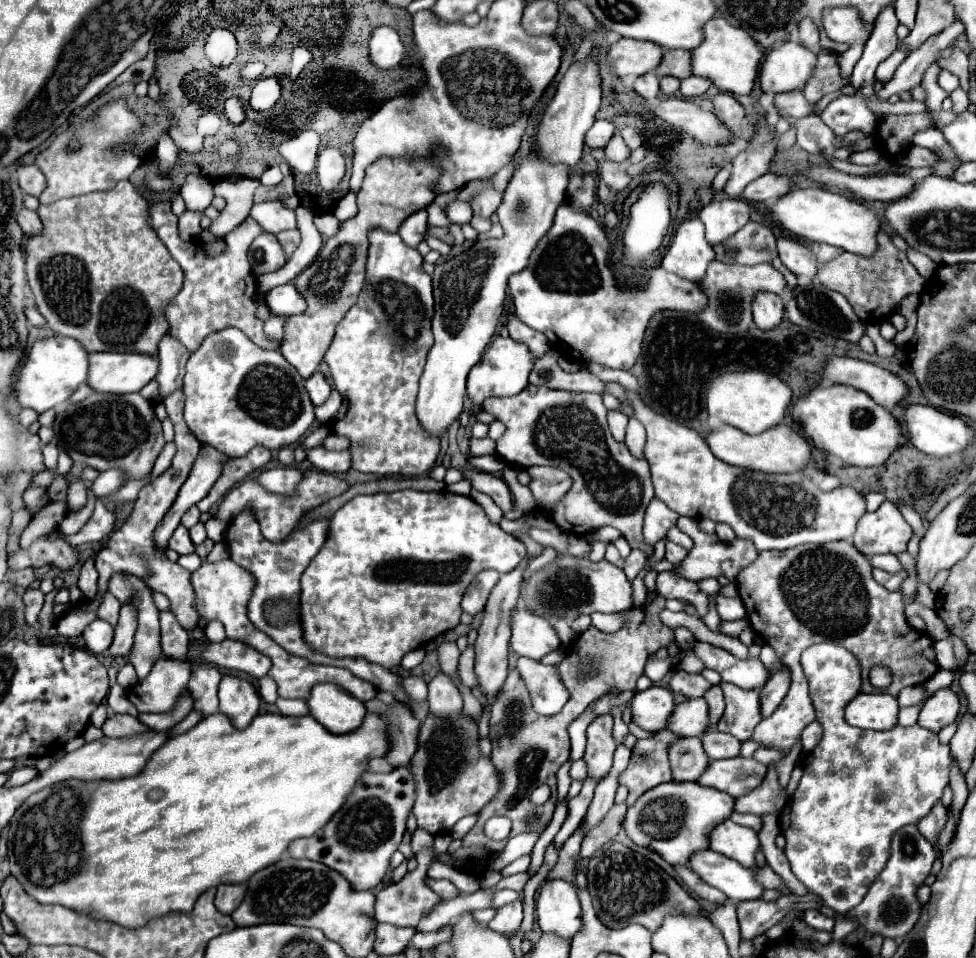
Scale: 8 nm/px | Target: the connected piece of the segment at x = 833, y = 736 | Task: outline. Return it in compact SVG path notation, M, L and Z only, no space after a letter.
M826 642L810 646L802 654L802 668L810 684L810 696L824 736L814 752L808 752L802 760L804 776L780 812L780 832L786 838L784 854L796 878L836 914L846 914L862 902L870 884L888 862L892 836L902 826L920 822L942 798L942 792L950 782L952 756L948 744L940 744L934 732L924 730L918 724L910 728L896 726L886 732L860 730L846 724L846 700L852 700L860 692L860 666L846 648Z

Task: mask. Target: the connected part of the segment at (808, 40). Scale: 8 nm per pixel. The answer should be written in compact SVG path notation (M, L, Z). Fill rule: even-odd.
M804 20L800 26L798 26L798 38L804 46L808 46L814 54L820 54L822 52L822 46L818 44L818 28L814 28L812 20Z

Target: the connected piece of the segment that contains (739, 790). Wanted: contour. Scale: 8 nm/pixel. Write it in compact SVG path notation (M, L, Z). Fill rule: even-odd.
M728 758L728 760L714 760L710 762L708 770L700 776L702 786L710 786L730 796L738 798L752 792L766 776L768 766L760 764L754 758Z

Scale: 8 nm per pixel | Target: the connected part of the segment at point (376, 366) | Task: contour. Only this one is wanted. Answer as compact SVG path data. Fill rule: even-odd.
M372 228L368 240L370 240L370 248L368 248L368 264L366 264L366 286L362 290L362 298L356 306L350 308L346 318L336 328L336 336L324 356L334 386L342 396L342 410L338 410L338 414L332 418L330 428L334 434L340 432L350 438L354 470L376 476L392 476L392 474L420 476L434 466L440 450L438 440L430 438L420 428L414 412L418 380L422 376L428 350L432 348L434 342L430 332L430 320L434 314L432 278L424 272L422 256L418 254L418 250L404 244L396 232ZM392 296L398 300L392 300L394 304L388 306L386 300L390 300Z

